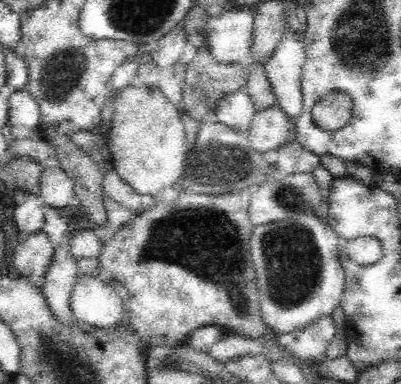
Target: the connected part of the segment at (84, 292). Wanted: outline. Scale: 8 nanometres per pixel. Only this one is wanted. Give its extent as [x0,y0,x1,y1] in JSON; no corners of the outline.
[69,275,125,327]

